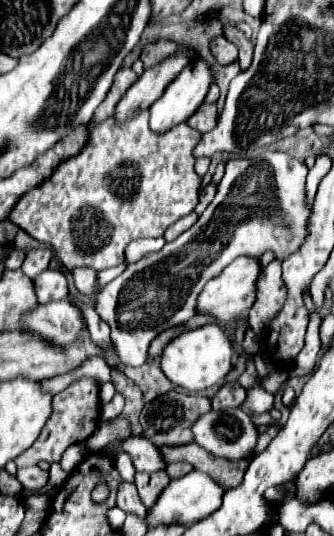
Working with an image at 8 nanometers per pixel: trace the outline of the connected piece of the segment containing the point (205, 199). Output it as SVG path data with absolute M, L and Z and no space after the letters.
M209 183L209 185L201 191L201 195L199 195L199 203L197 203L197 207L195 207L195 213L199 215L199 213L213 201L213 197L215 197L215 183Z

